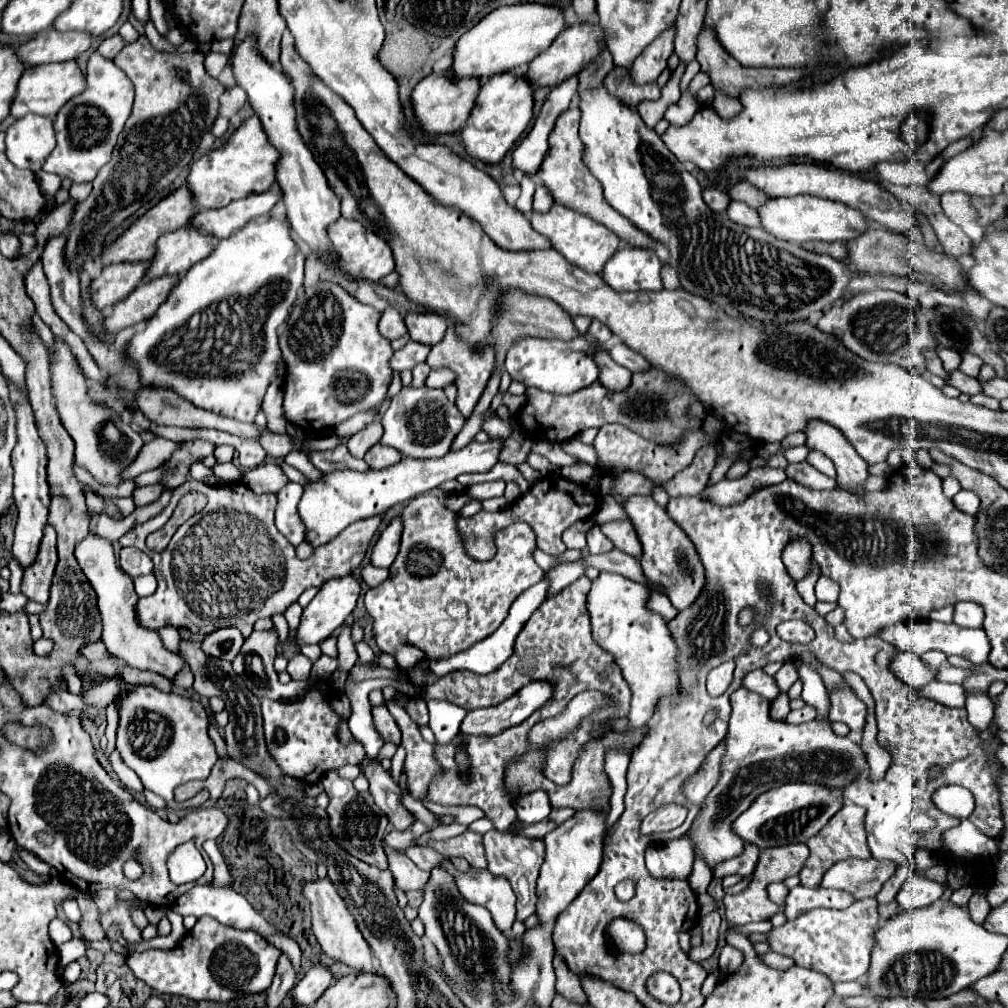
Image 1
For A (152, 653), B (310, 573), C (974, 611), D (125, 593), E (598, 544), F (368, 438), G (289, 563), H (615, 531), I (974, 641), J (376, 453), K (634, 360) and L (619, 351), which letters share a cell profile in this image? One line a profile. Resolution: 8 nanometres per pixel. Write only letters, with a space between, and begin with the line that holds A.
A D
B G
C
E
F
H
I
J
K L

